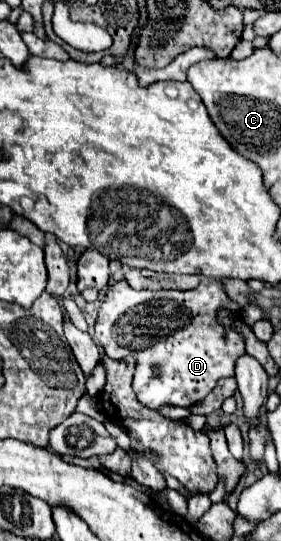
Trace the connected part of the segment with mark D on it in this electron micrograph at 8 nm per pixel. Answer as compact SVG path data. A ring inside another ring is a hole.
M201 278L199 286L187 292L135 290L119 280L103 296L93 336L109 358L137 358L133 392L145 408L159 410L165 404L191 408L215 388L219 378L233 376L237 358L245 354L245 338L217 320L223 304L229 304L233 320L241 318L243 308L227 296L223 282L215 278ZM151 366L159 366L161 374L151 374Z

